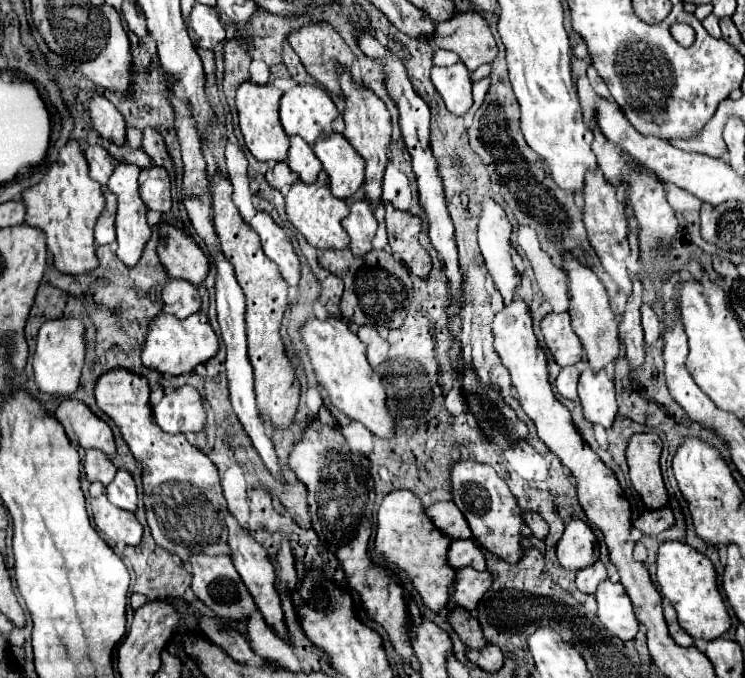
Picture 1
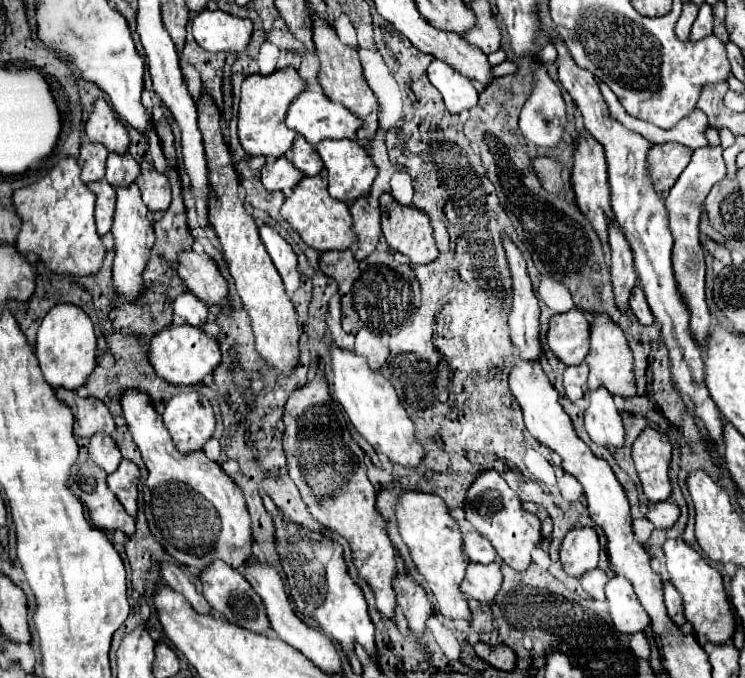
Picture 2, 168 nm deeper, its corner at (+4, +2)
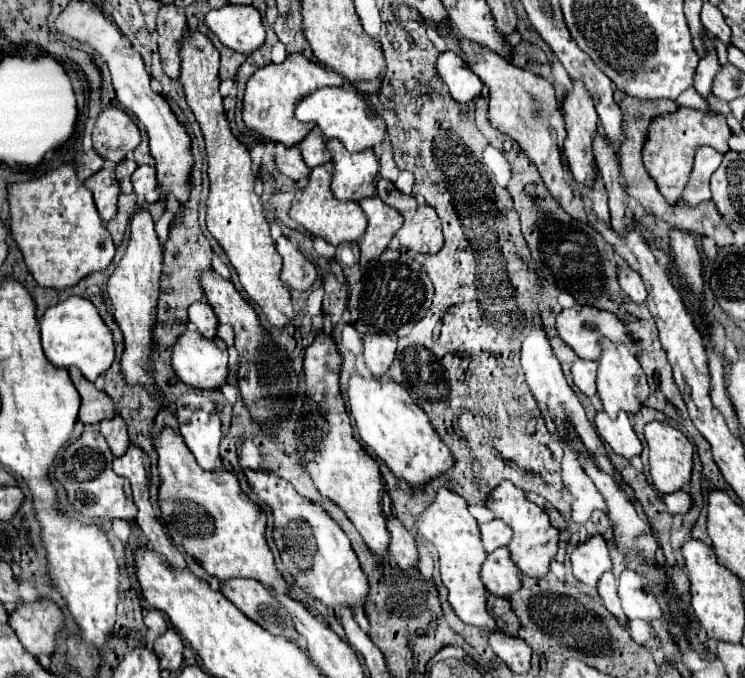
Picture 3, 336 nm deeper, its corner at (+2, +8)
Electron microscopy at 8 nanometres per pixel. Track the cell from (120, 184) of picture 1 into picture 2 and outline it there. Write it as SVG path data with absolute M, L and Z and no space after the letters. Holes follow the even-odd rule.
M129 184L123 188L115 188L117 192L117 212L113 216L113 240L115 240L115 260L113 260L113 284L117 288L117 292L125 298L135 298L141 292L141 274L143 268L149 260L149 250L155 242L153 236L153 226L151 220L147 218L147 206L141 200L141 192L137 188L137 184Z

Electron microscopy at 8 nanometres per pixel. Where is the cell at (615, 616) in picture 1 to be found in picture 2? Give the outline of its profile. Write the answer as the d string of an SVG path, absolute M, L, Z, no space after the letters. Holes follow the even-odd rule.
M611 578L605 586L605 596L609 602L611 620L621 634L637 634L649 626L651 620L637 602L637 596L627 578Z

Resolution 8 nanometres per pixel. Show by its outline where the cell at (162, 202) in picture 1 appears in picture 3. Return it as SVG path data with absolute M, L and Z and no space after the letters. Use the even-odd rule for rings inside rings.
M147 164L137 166L137 170L131 176L131 182L133 182L133 192L145 202L161 200L161 196L157 194L157 176L153 166L147 166Z

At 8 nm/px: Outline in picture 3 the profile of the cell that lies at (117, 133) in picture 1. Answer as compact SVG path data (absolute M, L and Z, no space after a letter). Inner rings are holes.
M105 108L97 118L93 132L93 148L103 160L119 164L141 144L141 134L137 124L121 108Z

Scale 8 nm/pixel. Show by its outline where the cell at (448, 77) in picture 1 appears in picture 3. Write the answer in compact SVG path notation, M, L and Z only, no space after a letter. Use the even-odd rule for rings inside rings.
M447 50L447 52L443 52L439 56L437 70L439 70L443 82L447 84L451 96L457 102L467 104L467 102L471 102L473 98L477 98L481 94L483 82L473 74L473 70L469 68L469 64L463 62L451 50Z

